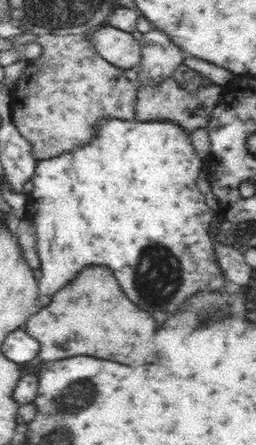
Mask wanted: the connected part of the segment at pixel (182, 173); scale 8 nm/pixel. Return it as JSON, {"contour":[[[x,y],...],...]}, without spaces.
{"contour":[[[102,118],[97,123],[96,135],[94,135],[92,141],[78,146],[73,150],[62,152],[56,157],[46,160],[38,159],[36,161],[34,175],[31,177],[33,189],[26,195],[28,197],[26,218],[33,223],[33,227],[35,228],[35,244],[40,260],[39,269],[42,271],[42,277],[37,281],[41,307],[48,305],[56,291],[62,289],[66,283],[74,280],[74,277],[78,277],[80,271],[86,265],[108,265],[114,271],[118,283],[122,285],[122,289],[124,289],[124,293],[128,295],[130,301],[134,301],[140,307],[164,307],[164,309],[158,309],[158,311],[168,311],[168,313],[178,311],[178,307],[192,293],[197,294],[200,290],[208,290],[208,292],[225,290],[224,284],[228,280],[224,278],[217,264],[217,246],[212,243],[212,239],[208,236],[209,226],[214,221],[217,221],[218,217],[214,210],[209,208],[204,202],[204,195],[200,192],[196,184],[198,174],[202,167],[202,161],[198,158],[192,142],[191,135],[182,126],[176,124],[176,122],[170,122],[170,120],[138,121],[136,119]]]}

